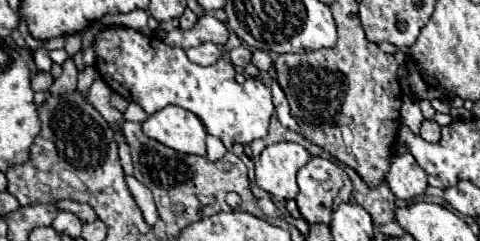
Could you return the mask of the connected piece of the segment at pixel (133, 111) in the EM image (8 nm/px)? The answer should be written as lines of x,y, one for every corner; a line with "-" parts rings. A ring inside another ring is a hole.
130,103
128,105
128,109
124,111
124,119
128,119
128,121
144,121
148,115
144,113
144,109
138,105
138,103

